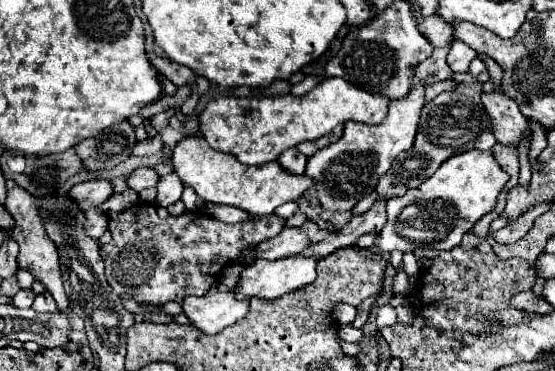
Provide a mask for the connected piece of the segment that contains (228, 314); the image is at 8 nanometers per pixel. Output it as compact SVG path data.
M218 291L202 297L186 297L182 309L194 327L214 335L248 315L250 297L238 299L234 291Z

